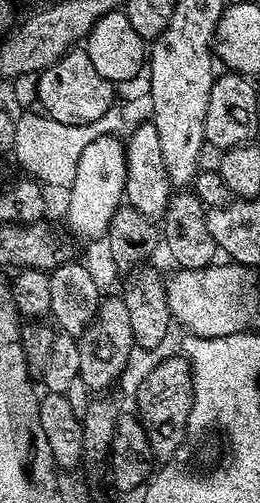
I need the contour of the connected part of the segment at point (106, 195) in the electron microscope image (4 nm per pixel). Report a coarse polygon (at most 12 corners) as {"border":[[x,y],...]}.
{"border":[[125,141],[82,150],[64,220],[80,240],[107,237],[125,203]]}

